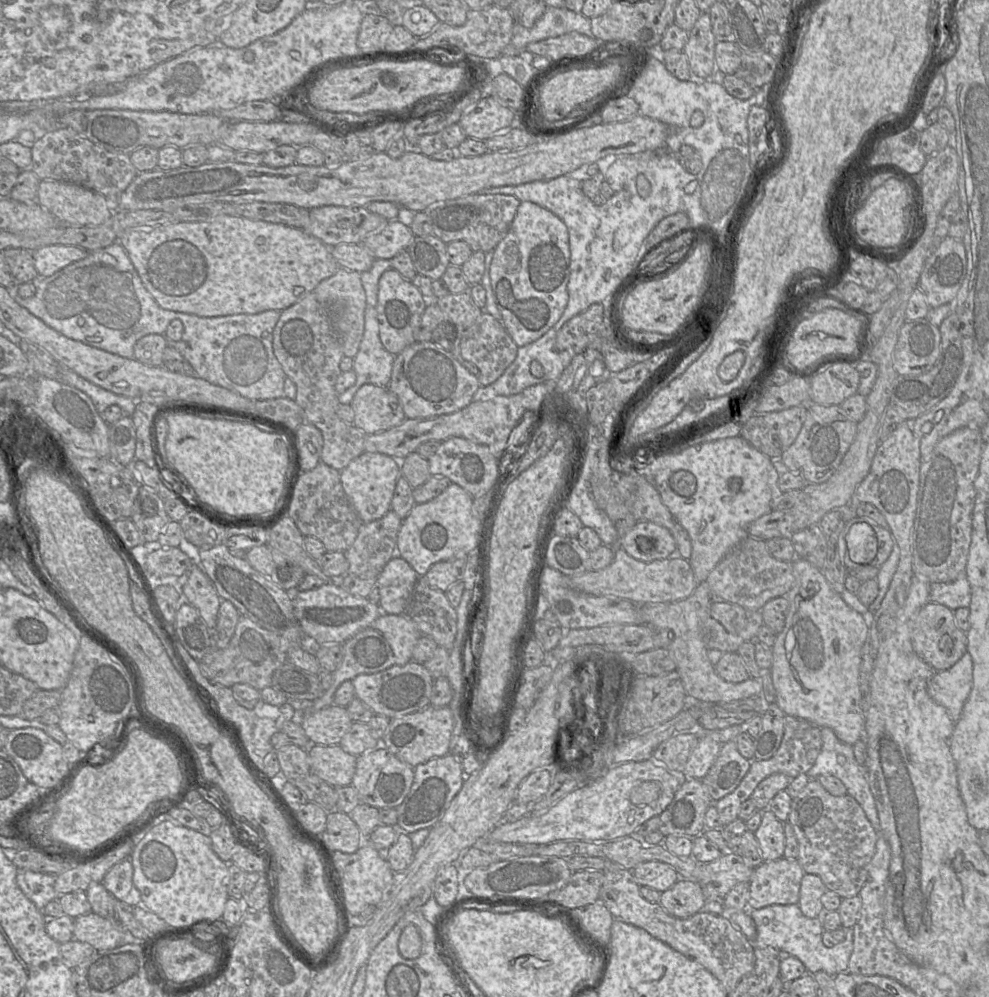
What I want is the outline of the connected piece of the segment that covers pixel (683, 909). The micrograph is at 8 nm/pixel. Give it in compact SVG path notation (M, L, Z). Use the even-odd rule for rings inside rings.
M681 878L670 889L662 892L659 901L666 912L680 919L698 913L705 902L706 898L700 885Z

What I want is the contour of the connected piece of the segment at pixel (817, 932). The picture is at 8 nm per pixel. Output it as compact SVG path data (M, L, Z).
M798 903L789 905L773 904L759 909L749 910L749 915L756 925L756 937L753 940L753 947L765 948L773 947L778 949L783 955L792 955L798 958L806 967L807 973L814 974L824 971L831 976L846 972L850 955L853 951L853 927L845 927L845 939L836 943L832 947L826 947L822 942L824 931L818 917L808 918L801 912Z

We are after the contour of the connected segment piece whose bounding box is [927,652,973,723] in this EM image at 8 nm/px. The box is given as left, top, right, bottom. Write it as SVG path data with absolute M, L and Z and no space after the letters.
M966 652L949 669L937 671L927 685L929 696L943 706L956 723L973 686L973 661Z

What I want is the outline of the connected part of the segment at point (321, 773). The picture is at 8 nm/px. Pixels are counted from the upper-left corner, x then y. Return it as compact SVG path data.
M310 744L305 749L312 773L333 787L351 785L357 756L345 752L340 745Z

